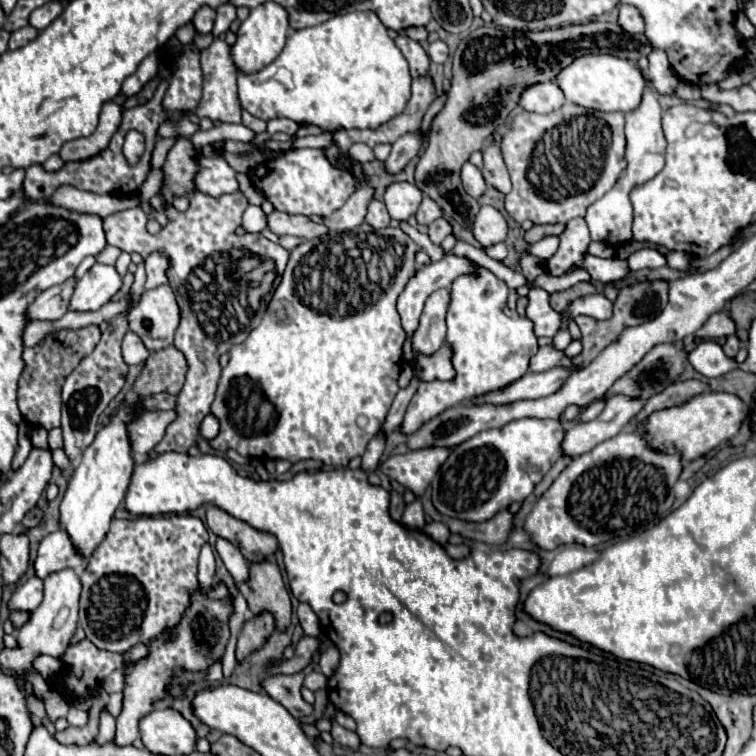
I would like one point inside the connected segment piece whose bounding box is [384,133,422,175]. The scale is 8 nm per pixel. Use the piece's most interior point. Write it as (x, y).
(408, 146)

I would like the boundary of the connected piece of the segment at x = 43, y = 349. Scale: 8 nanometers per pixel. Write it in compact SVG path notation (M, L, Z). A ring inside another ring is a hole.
M88 325L78 331L60 331L56 335L46 337L38 347L24 351L24 373L18 383L18 407L22 417L32 425L42 425L48 431L60 425L60 391L64 379L76 369L80 359L90 353L100 341L98 325Z

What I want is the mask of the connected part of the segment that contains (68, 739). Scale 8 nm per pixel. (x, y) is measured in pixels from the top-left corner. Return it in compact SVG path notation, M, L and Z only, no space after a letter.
M100 687L98 691L94 691L94 703L90 707L90 721L86 723L86 727L68 727L64 731L56 733L56 739L62 745L84 745L84 743L92 743L98 735L98 725L100 725L100 709L102 705L106 705L106 691Z

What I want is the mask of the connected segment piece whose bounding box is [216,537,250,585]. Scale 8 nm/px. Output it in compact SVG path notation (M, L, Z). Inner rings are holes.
M220 539L216 541L216 549L224 561L224 565L228 567L228 571L232 573L232 577L236 579L236 583L246 583L250 579L250 565L248 561L244 559L244 555L240 553L240 549L236 545L232 545L230 541L226 539Z

